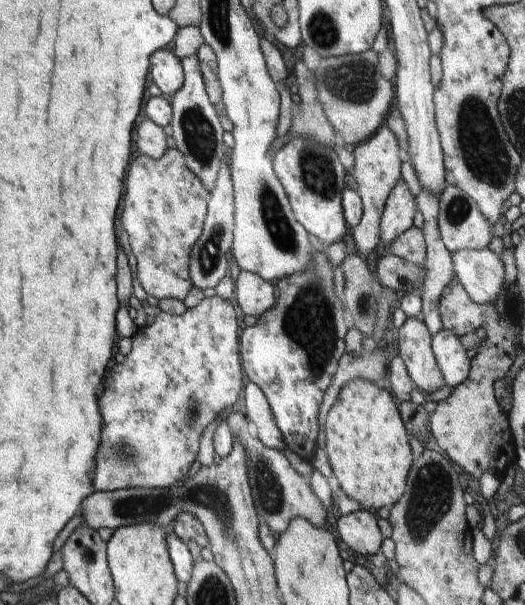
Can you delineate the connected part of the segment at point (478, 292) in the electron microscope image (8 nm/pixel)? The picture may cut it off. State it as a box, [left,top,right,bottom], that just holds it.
[451,249,504,305]

